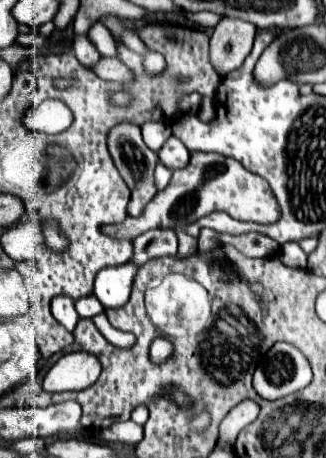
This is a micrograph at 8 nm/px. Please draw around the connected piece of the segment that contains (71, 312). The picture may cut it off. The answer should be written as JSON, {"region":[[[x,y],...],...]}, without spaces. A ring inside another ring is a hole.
{"region":[[[55,297],[53,303],[51,303],[51,311],[53,311],[53,317],[69,331],[75,329],[77,321],[79,321],[79,313],[75,311],[75,305],[69,297]]]}

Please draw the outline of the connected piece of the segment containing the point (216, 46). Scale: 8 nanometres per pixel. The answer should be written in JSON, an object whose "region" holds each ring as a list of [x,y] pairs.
{"region":[[[221,19],[209,41],[209,59],[213,69],[217,73],[229,73],[243,65],[253,47],[255,31],[257,27],[243,19]]]}

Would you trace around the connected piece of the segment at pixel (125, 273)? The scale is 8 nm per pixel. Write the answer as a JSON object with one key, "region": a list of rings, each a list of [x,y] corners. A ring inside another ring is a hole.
{"region":[[[131,263],[113,267],[113,269],[103,269],[97,273],[93,293],[105,305],[105,309],[123,307],[129,301],[135,273],[137,273],[137,267]]]}

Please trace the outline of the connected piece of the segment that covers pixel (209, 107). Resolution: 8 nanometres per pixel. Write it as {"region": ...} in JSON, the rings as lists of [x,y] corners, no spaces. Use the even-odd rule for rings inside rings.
{"region":[[[207,97],[201,99],[201,105],[199,105],[199,111],[197,111],[197,117],[199,117],[201,121],[211,121],[211,119],[215,117],[215,111],[213,111],[213,103],[211,103],[211,99],[207,99]]]}

